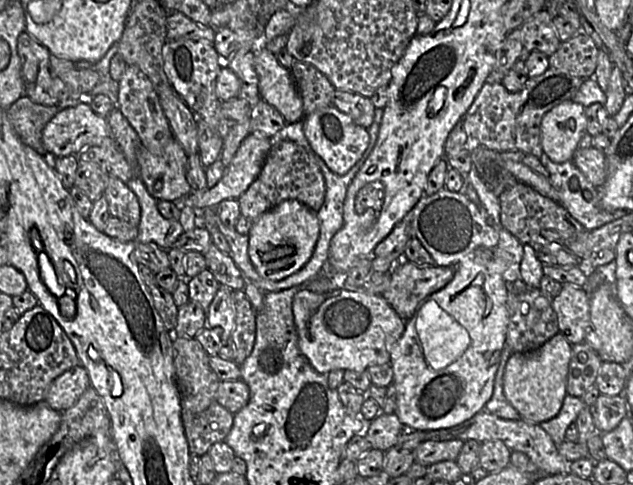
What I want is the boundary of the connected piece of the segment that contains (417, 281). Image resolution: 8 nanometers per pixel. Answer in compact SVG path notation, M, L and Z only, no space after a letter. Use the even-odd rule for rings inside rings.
M402 260L390 271L390 284L382 297L400 318L408 321L420 303L445 287L454 273L453 266L418 266Z

